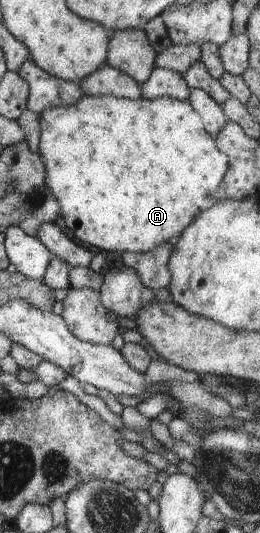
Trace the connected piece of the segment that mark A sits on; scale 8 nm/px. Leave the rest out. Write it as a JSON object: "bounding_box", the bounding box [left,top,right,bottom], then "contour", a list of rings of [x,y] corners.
{"bounding_box":[40,95,229,254],"contour":[[[85,95],[79,103],[73,106],[57,106],[40,114],[40,157],[43,158],[47,166],[47,184],[49,189],[56,194],[57,201],[60,202],[60,215],[67,230],[73,233],[73,238],[92,246],[96,252],[106,254],[106,252],[131,252],[141,253],[153,251],[153,248],[160,247],[167,238],[179,236],[197,216],[197,212],[209,208],[215,204],[215,200],[209,198],[209,188],[217,188],[219,182],[223,180],[227,168],[229,168],[229,158],[219,152],[216,140],[209,135],[203,127],[201,114],[191,107],[188,100],[181,101],[169,97],[157,99],[127,100],[127,98],[115,98],[115,96],[87,96]]]}

